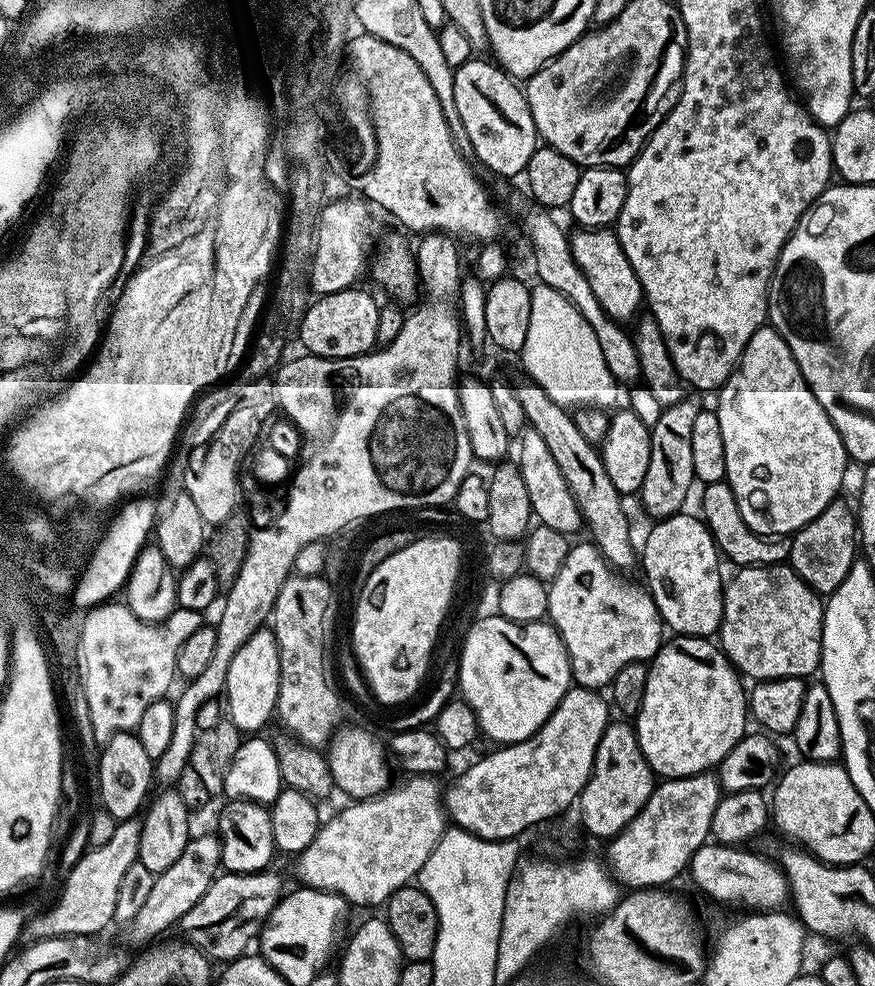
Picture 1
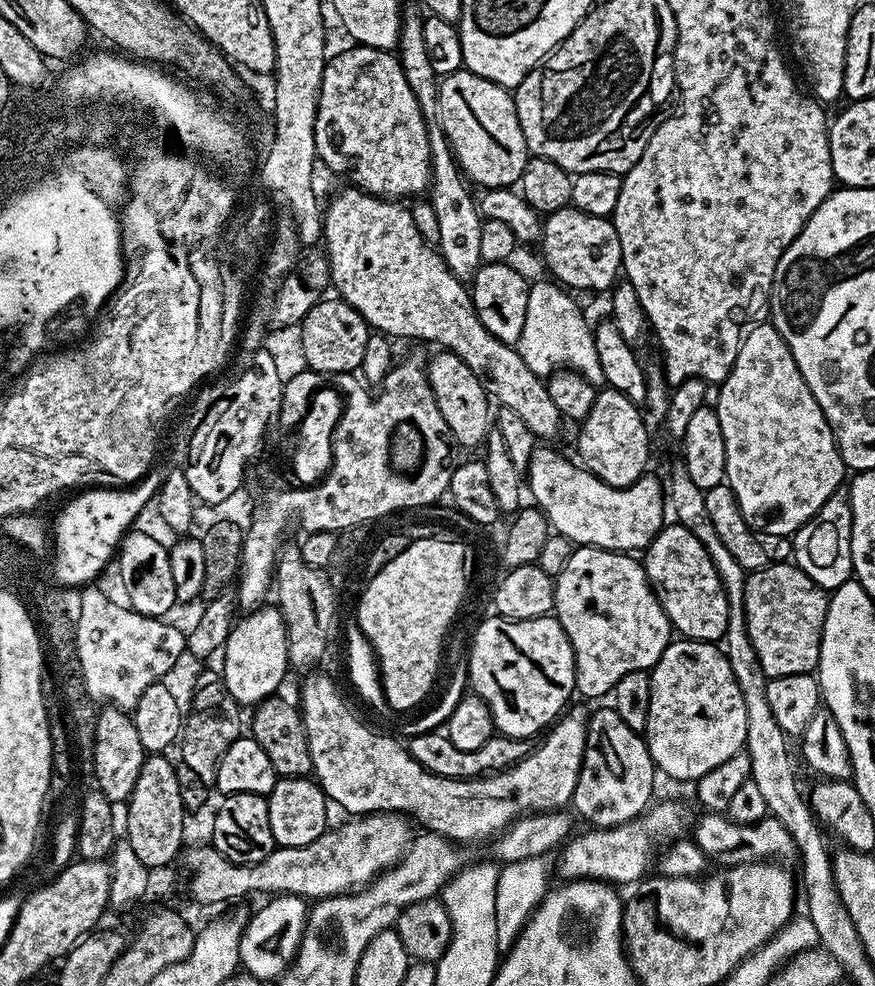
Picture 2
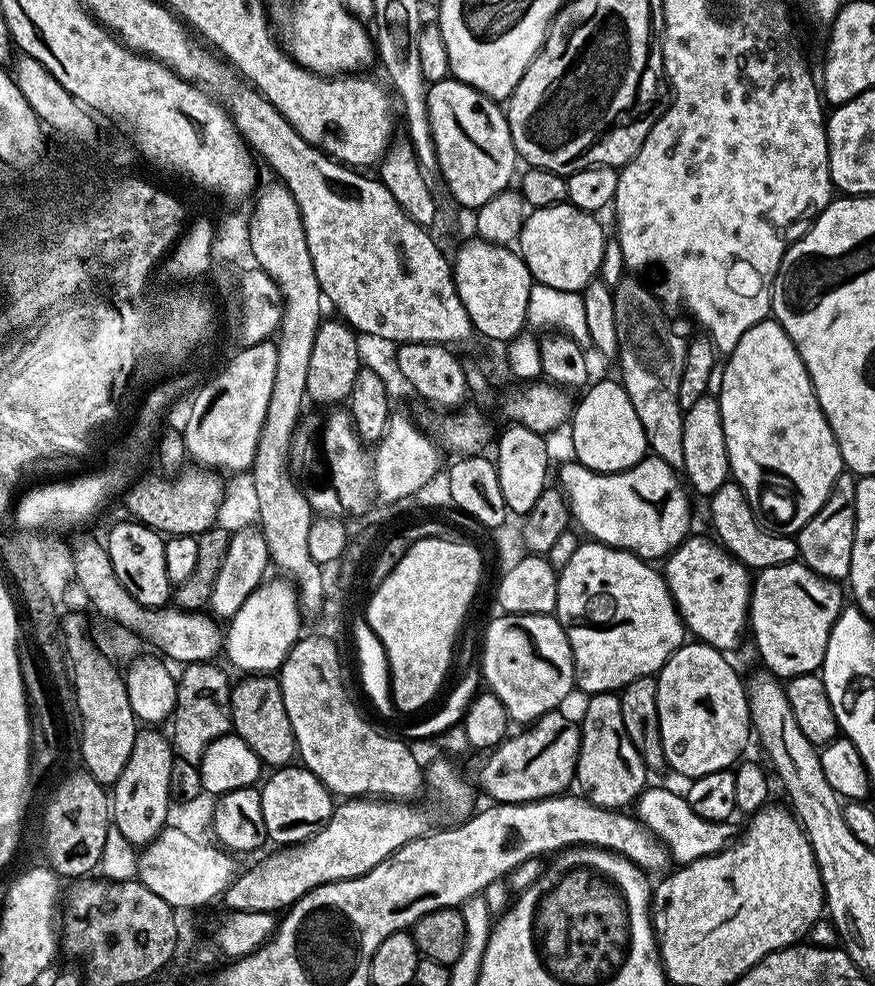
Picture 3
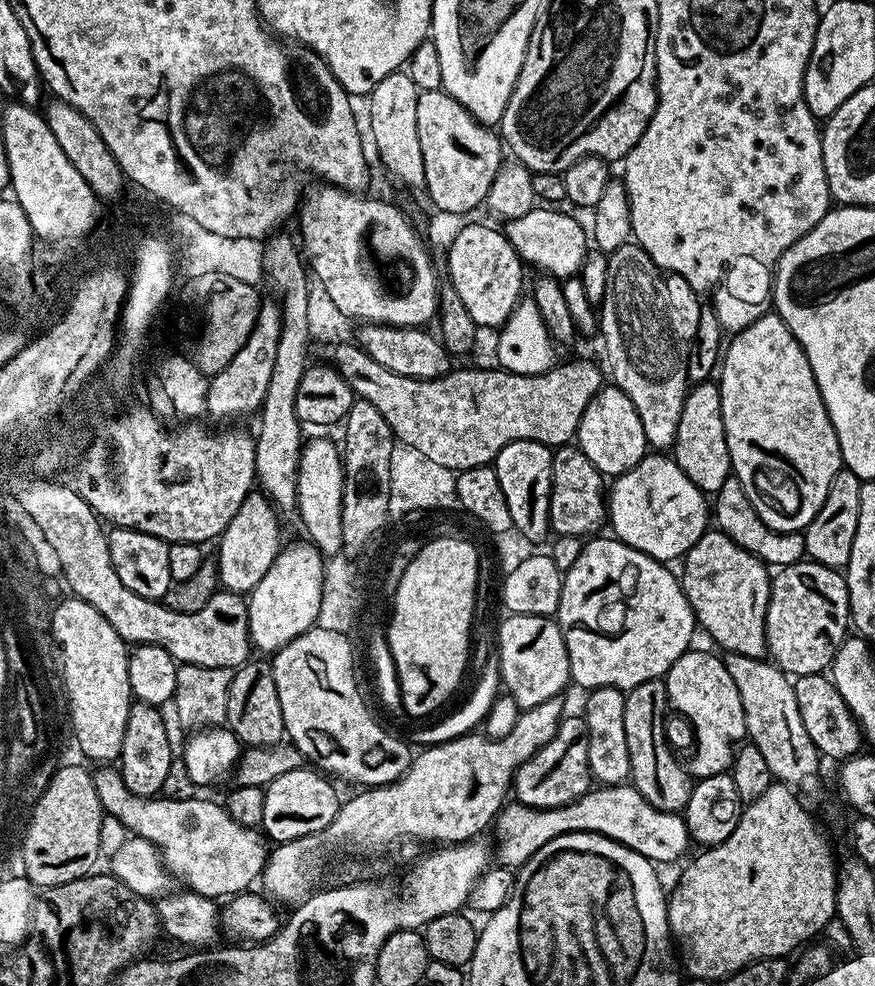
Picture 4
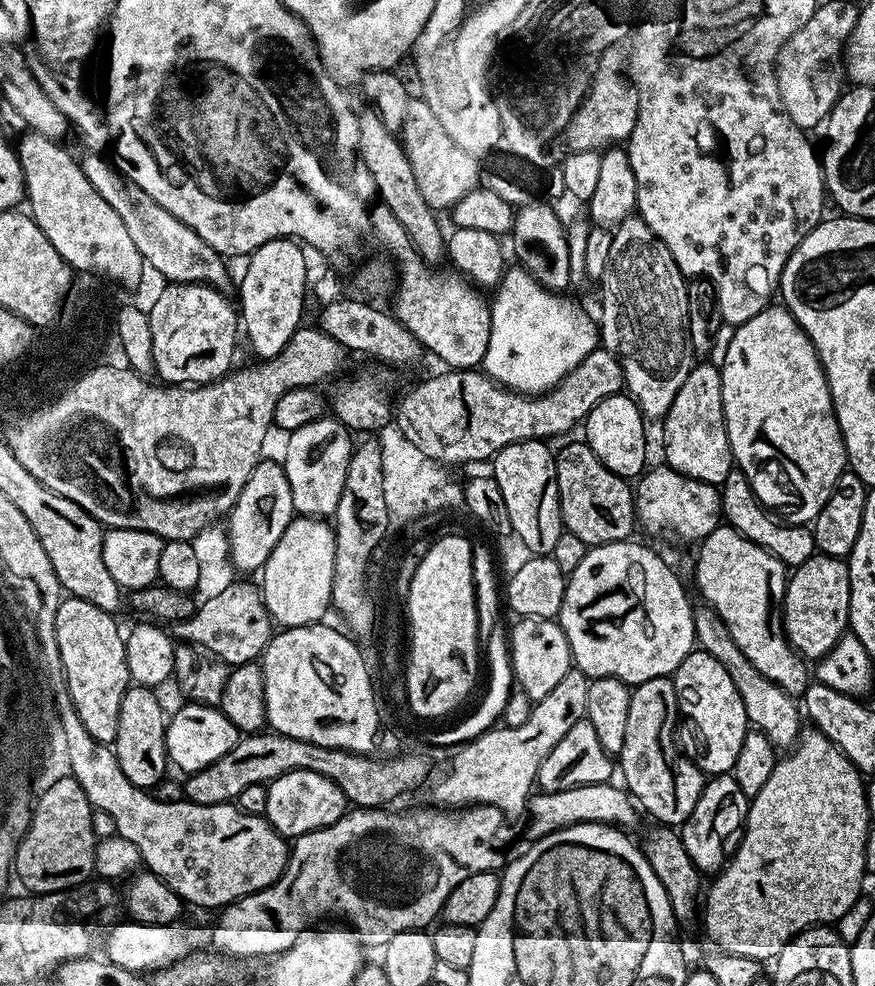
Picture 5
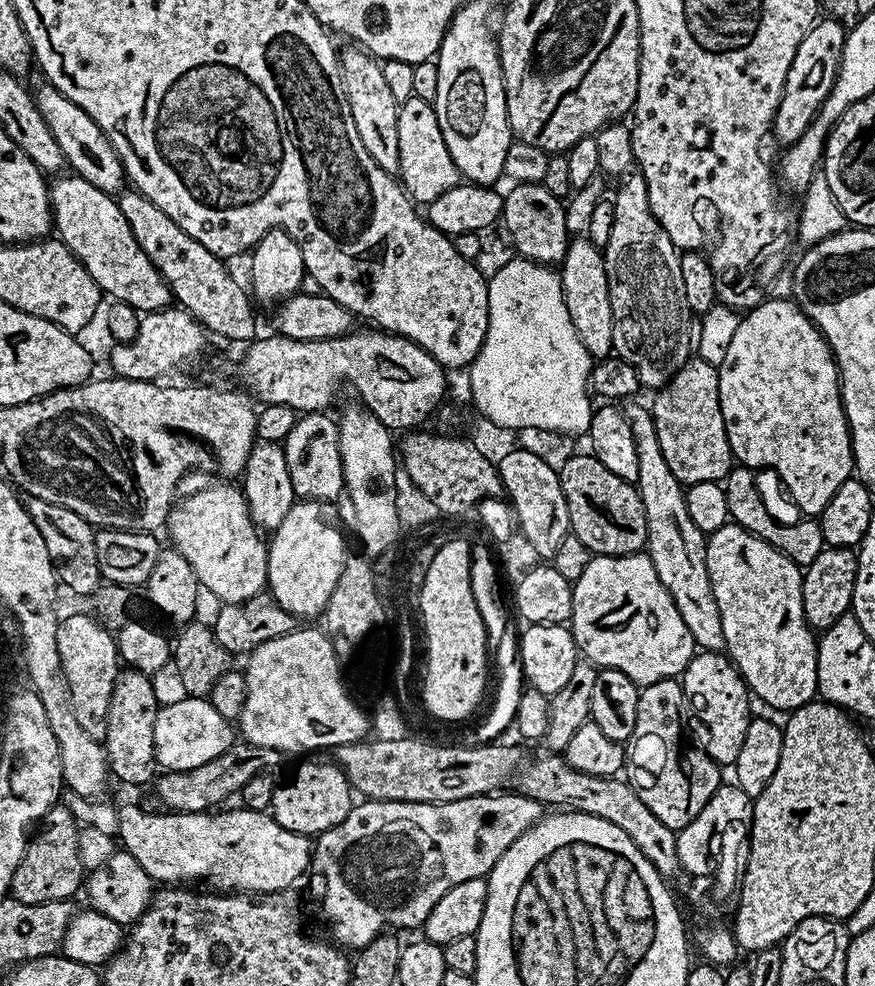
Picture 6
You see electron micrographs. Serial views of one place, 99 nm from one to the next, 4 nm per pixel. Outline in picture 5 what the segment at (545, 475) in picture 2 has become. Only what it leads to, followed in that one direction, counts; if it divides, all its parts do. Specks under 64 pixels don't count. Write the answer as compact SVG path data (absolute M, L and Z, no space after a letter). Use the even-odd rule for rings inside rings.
M649 467L635 481L636 523L648 532L669 532L680 540L705 540L715 528L721 527L720 489L717 485L707 484L675 472L673 468Z

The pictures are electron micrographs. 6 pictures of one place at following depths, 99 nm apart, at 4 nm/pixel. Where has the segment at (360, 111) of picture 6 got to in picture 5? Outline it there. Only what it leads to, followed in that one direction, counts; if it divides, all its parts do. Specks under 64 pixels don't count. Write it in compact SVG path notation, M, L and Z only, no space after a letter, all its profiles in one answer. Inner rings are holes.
M377 111L362 112L358 122L360 157L366 164L367 170L371 172L381 203L387 206L406 230L419 256L430 266L439 265L438 262L443 261L446 256L446 238L435 218L437 215L422 198L421 190L414 182L414 172L410 167L401 139L391 132Z

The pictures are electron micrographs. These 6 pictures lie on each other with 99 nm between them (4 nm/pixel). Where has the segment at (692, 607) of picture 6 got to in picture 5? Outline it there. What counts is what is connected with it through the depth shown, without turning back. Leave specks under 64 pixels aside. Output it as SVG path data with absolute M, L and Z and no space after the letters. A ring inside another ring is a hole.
M707 606L697 607L694 612L694 626L696 627L696 644L703 651L718 658L718 662L722 662L722 666L726 666L726 674L730 674L734 686L738 686L738 694L746 706L749 725L757 732L764 732L766 738L770 738L770 742L776 749L791 749L802 731L802 723L800 724L802 712L797 701L788 693L783 692L774 682L770 682L770 678L766 678L761 672L754 670L750 658L746 658L746 654L742 654L742 650L738 650L734 638L730 638L728 628L715 610Z

